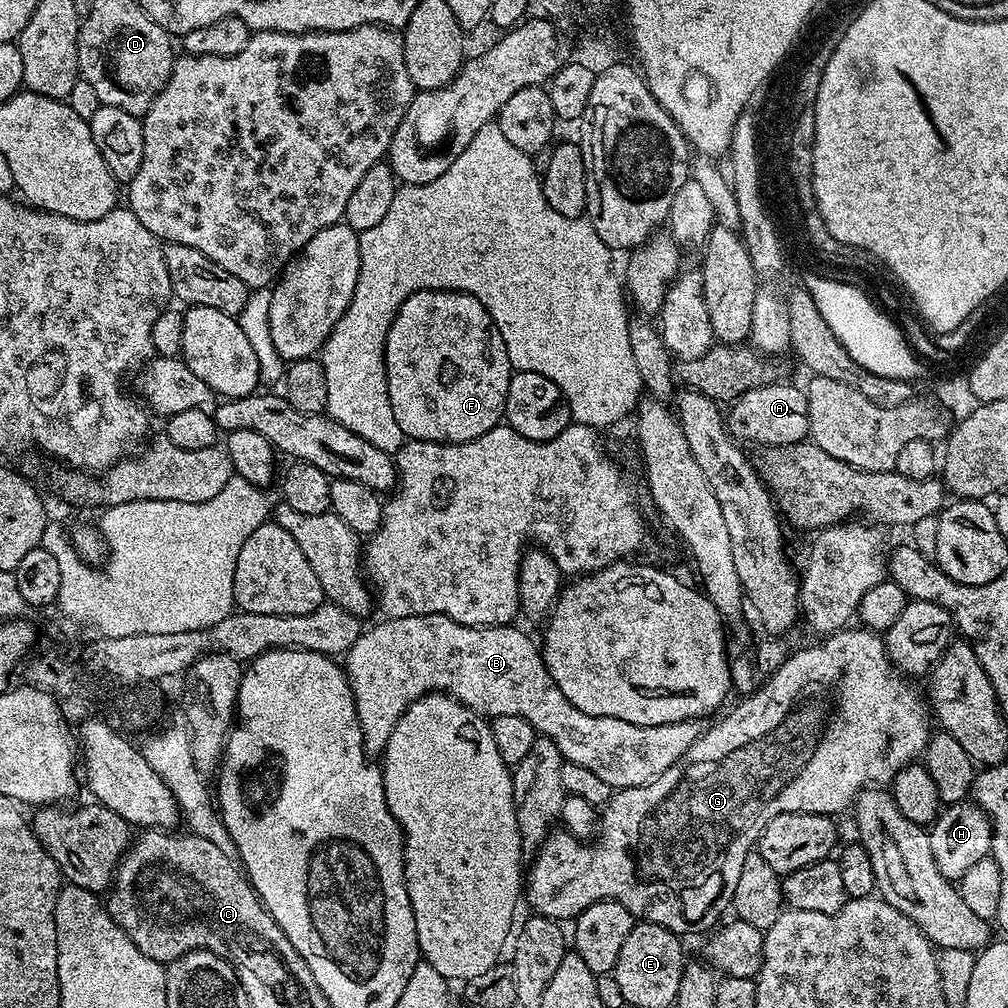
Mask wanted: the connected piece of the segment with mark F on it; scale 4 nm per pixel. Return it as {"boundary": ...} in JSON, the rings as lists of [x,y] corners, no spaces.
{"boundary":[[[422,290],[410,294],[410,298],[406,298],[406,302],[402,302],[402,306],[390,326],[390,334],[386,338],[386,346],[384,347],[384,365],[388,379],[390,406],[394,410],[394,418],[398,418],[398,426],[402,426],[405,437],[413,440],[434,440],[445,446],[465,444],[482,434],[486,434],[491,428],[501,423],[506,406],[506,390],[510,390],[514,369],[506,354],[506,342],[502,342],[502,334],[498,330],[494,318],[490,318],[486,306],[482,306],[482,302],[478,302],[478,298],[474,298],[470,294],[465,292],[435,292],[434,290]]]}

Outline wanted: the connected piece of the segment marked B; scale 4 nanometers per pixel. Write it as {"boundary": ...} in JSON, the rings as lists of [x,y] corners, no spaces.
{"boundary":[[[430,614],[429,616],[407,616],[406,618],[384,618],[381,624],[376,624],[372,629],[365,629],[354,646],[344,656],[344,669],[351,684],[351,690],[355,695],[355,708],[358,714],[359,724],[363,730],[364,748],[370,756],[383,753],[384,747],[388,745],[390,734],[394,730],[394,726],[398,722],[398,718],[402,718],[409,706],[415,700],[421,700],[423,696],[429,694],[443,694],[452,696],[460,704],[466,705],[467,708],[473,708],[475,712],[479,712],[485,718],[499,718],[502,714],[518,714],[522,718],[526,718],[536,728],[537,733],[541,737],[549,736],[551,743],[564,756],[565,761],[570,764],[577,764],[586,770],[590,770],[590,774],[598,774],[598,778],[602,778],[602,782],[606,782],[614,790],[621,788],[637,788],[646,782],[650,782],[654,778],[658,778],[658,774],[666,774],[666,770],[670,770],[670,766],[674,766],[674,762],[678,762],[682,758],[682,754],[686,754],[686,750],[690,750],[690,746],[694,746],[694,742],[698,742],[698,738],[702,738],[707,734],[710,727],[707,719],[683,720],[682,722],[670,722],[662,726],[638,726],[630,722],[622,722],[622,718],[606,718],[605,716],[591,716],[590,714],[582,714],[582,710],[578,710],[578,706],[574,706],[567,698],[566,694],[562,694],[562,690],[558,690],[558,686],[554,682],[554,678],[550,678],[548,667],[544,665],[544,658],[541,649],[517,626],[477,626],[471,628],[462,622],[456,622],[454,618],[443,616],[442,614]]]}

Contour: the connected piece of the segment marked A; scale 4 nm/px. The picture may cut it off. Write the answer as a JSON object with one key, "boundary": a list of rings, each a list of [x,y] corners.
{"boundary":[[[773,382],[742,394],[732,405],[732,413],[726,416],[731,431],[741,441],[778,448],[781,444],[799,444],[809,439],[808,394],[796,384]]]}

